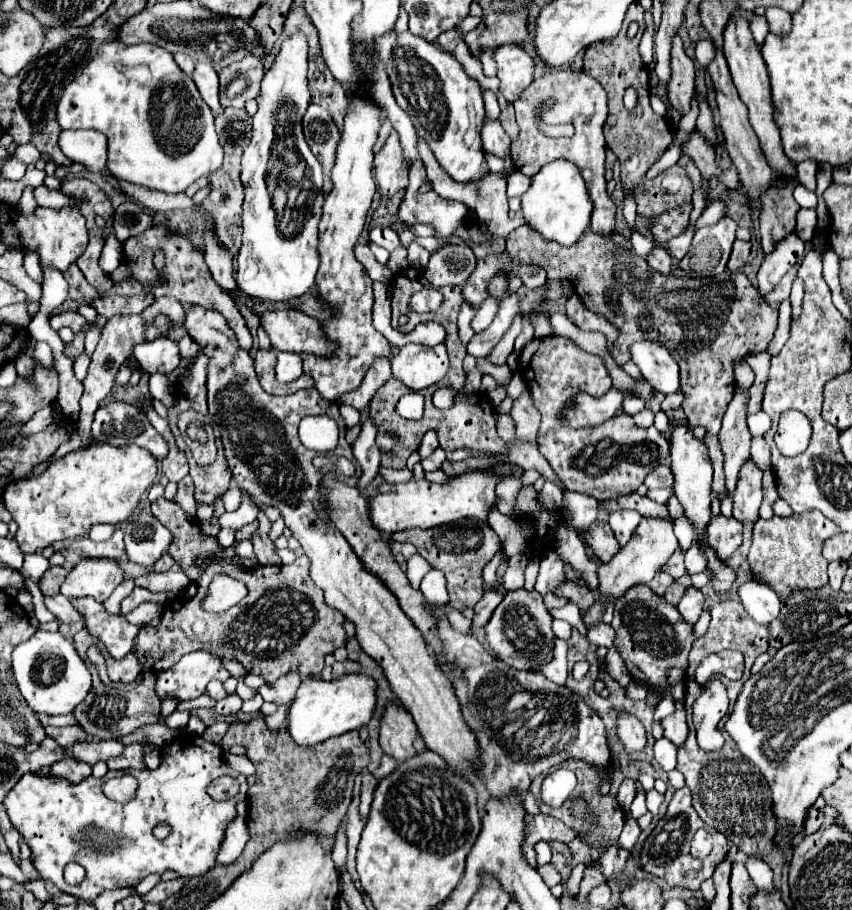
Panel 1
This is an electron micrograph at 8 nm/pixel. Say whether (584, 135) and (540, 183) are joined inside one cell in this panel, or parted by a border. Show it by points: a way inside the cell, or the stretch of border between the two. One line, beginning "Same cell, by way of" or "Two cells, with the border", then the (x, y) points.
Two cells, with the border (531, 178), (539, 170), (542, 170), (545, 164), (555, 160), (561, 159), (576, 164), (585, 181), (585, 186), (593, 205), (590, 227)

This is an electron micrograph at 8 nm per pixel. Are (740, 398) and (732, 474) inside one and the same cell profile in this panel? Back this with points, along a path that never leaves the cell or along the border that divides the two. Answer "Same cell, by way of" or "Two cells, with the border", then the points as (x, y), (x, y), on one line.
Same cell, by way of (726, 433)

